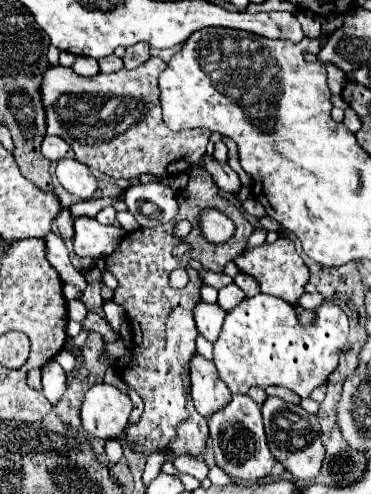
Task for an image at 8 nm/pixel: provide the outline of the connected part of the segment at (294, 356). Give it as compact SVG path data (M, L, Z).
M255 295L243 299L233 311L227 313L221 335L213 343L215 367L231 393L247 393L253 385L283 385L309 397L331 371L337 367L341 349L348 341L349 320L347 315L325 301L317 309L317 323L303 327L297 323L293 307L273 295Z

